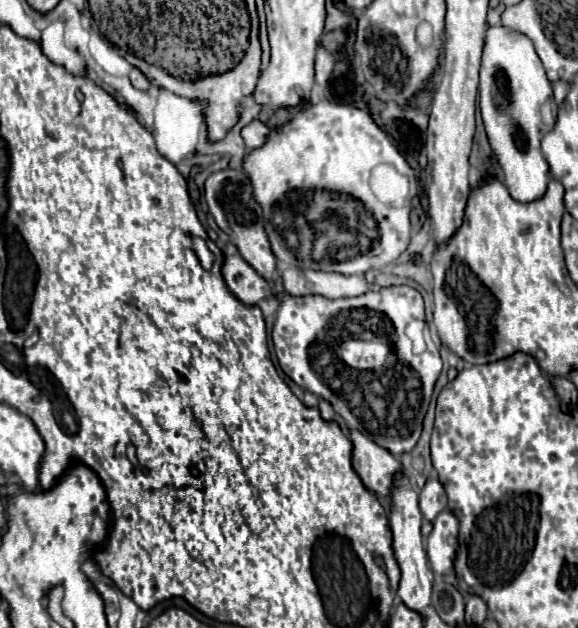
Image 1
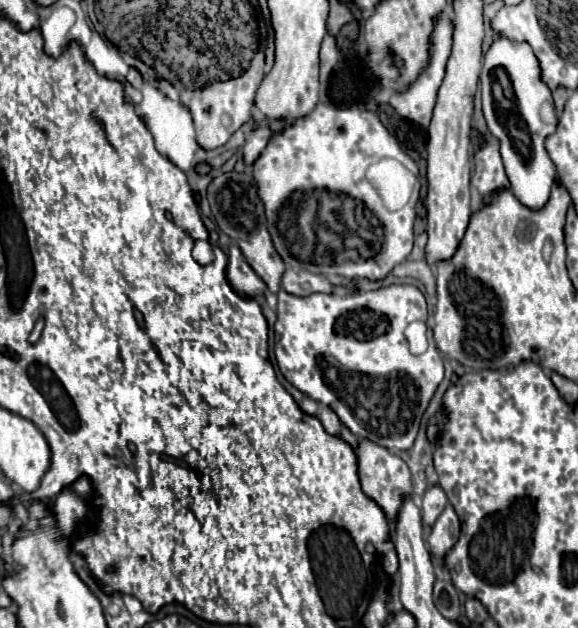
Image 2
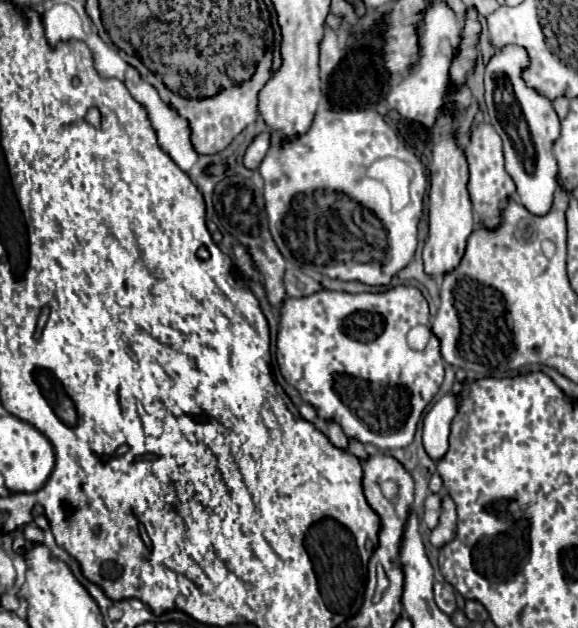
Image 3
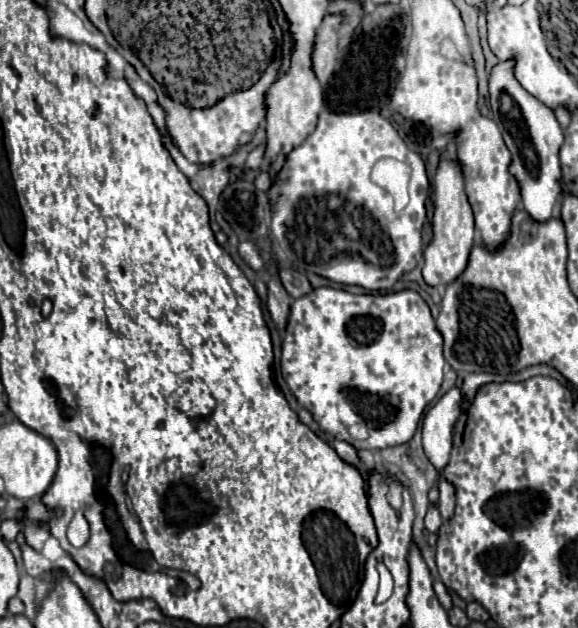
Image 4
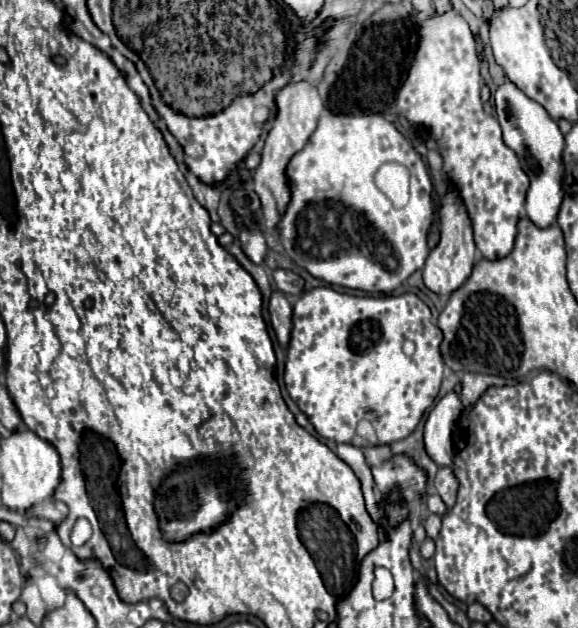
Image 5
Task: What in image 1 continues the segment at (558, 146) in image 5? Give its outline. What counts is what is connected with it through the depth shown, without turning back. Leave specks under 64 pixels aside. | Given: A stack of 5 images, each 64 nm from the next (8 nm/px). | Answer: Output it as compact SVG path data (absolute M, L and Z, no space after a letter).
M490 26L480 70L480 112L494 156L504 172L504 184L518 202L534 202L546 194L550 166L542 154L540 140L556 124L556 102L544 66L526 36Z

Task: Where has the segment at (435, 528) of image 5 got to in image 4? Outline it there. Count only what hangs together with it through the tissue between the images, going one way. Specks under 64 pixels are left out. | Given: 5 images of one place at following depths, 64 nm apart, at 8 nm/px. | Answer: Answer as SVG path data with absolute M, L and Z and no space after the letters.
M430 506L430 508L428 508L428 514L426 514L426 530L428 530L428 532L438 532L440 524L442 524L442 518L440 518L438 508Z

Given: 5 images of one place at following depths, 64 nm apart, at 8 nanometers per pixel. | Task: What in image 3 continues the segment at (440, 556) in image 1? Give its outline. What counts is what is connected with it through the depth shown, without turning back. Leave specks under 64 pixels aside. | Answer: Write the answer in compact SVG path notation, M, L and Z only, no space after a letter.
M442 494L442 516L440 516L440 524L432 530L430 534L430 542L436 548L442 548L446 542L452 540L456 532L456 504L448 494Z

